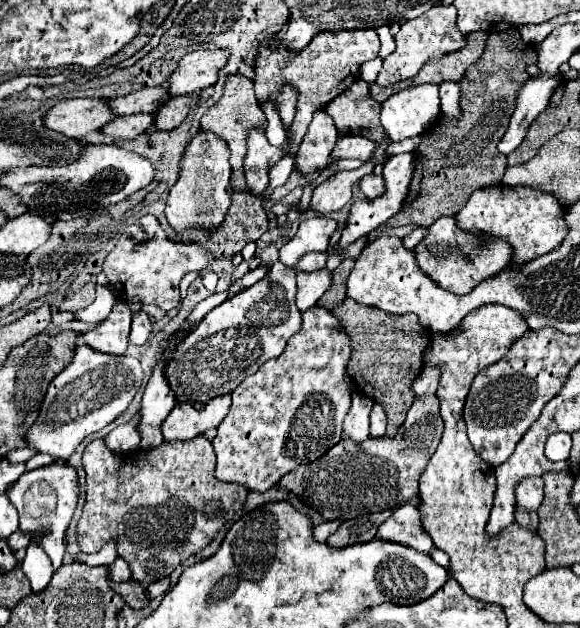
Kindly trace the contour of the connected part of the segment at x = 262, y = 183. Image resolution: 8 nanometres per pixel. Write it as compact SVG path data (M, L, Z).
M251 131L247 137L247 155L245 155L245 177L249 191L259 197L269 185L269 169L283 157L281 149L269 145L263 131Z

